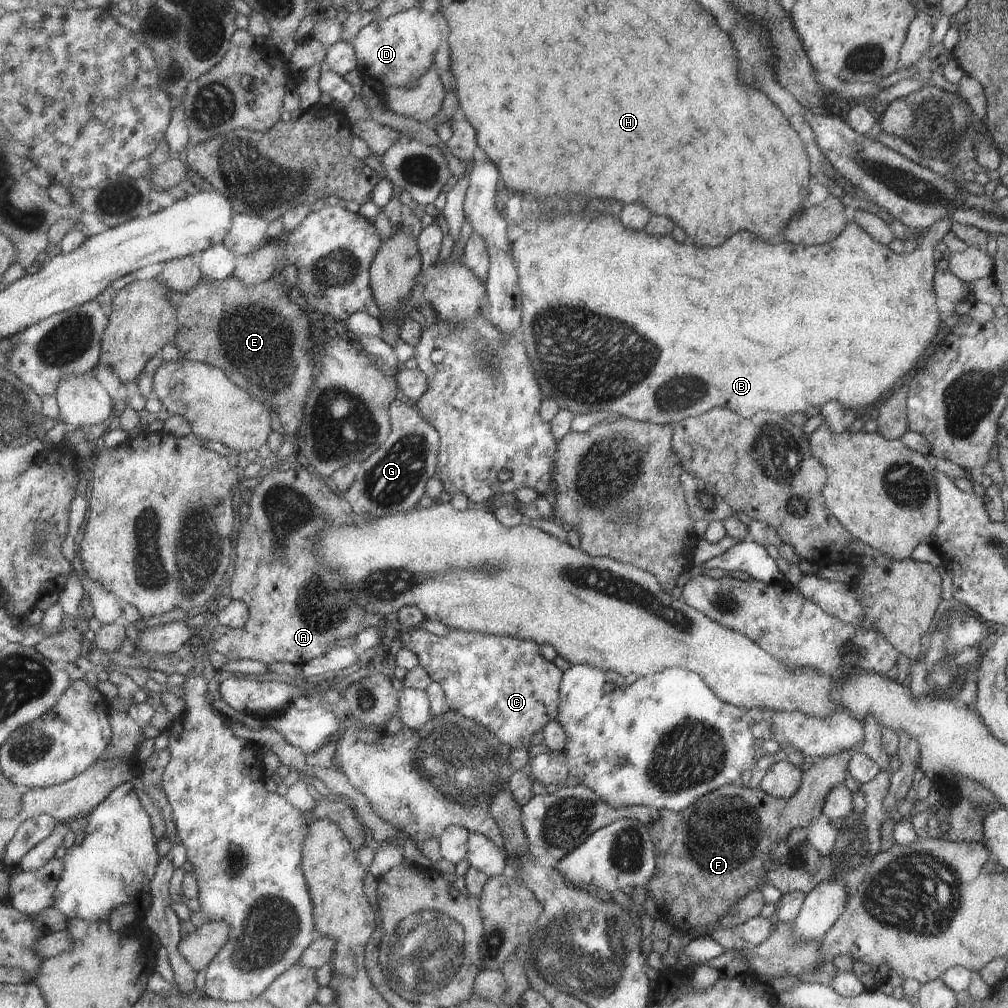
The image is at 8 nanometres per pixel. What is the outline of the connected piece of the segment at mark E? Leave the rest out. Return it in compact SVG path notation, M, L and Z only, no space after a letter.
M277 274L253 286L246 286L231 276L226 280L202 278L189 292L169 291L168 300L176 308L180 322L180 330L173 340L175 349L172 354L182 360L203 362L223 370L233 383L278 413L284 432L294 434L301 430L304 423L304 409L309 392L312 392L311 384L315 384L316 379L313 378L311 356L301 352L301 340L307 342L309 313L303 312L302 306L299 308L295 302L291 302L279 284Z

